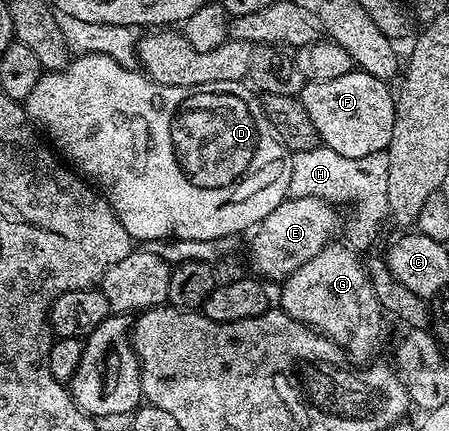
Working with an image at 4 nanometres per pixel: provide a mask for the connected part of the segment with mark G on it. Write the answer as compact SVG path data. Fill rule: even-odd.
M329 242L322 251L314 254L314 258L310 258L310 262L298 266L294 274L283 280L279 285L278 308L290 318L333 340L357 365L364 366L375 357L372 355L380 336L382 309L361 257L347 243L336 243Z

